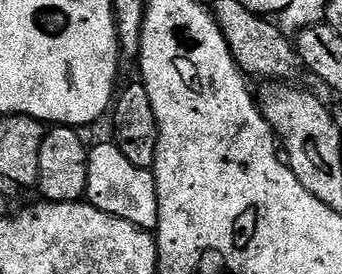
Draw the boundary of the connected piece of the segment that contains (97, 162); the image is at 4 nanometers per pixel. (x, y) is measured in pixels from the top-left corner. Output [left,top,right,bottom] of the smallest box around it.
[85,142,158,230]

